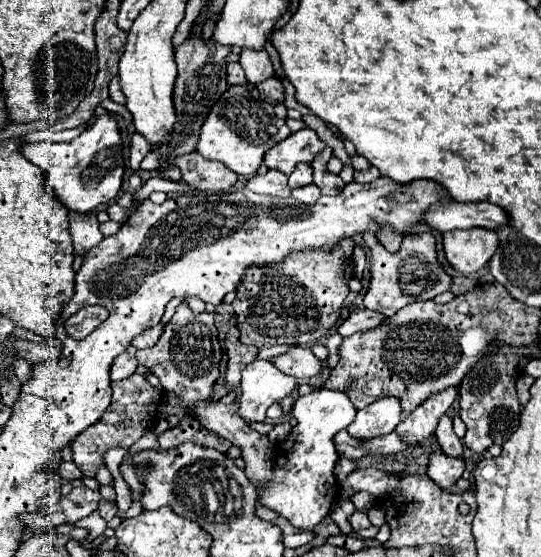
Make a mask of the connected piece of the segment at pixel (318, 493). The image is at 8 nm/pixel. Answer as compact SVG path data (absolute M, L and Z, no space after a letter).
M315 389L313 393L299 397L291 413L297 419L297 425L285 441L275 445L273 477L259 487L257 495L263 507L279 513L291 521L291 525L313 531L315 525L329 515L331 505L339 497L337 477L333 473L339 455L333 445L333 437L355 419L355 407L345 393Z

